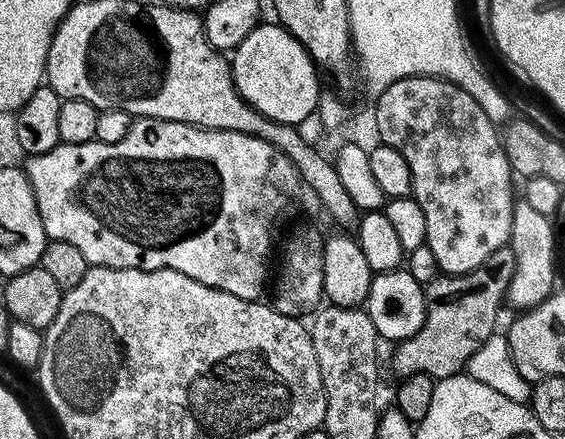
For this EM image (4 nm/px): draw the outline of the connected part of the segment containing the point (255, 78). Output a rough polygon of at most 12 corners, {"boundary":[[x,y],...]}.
{"boundary":[[279,22],[231,52],[258,113],[300,125],[322,92],[308,50]]}

